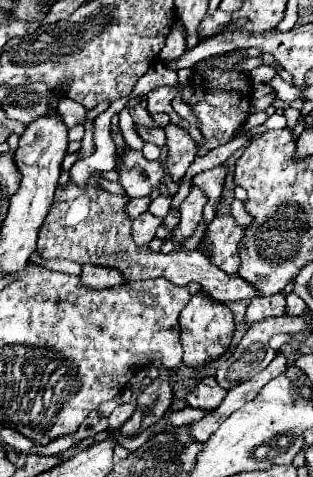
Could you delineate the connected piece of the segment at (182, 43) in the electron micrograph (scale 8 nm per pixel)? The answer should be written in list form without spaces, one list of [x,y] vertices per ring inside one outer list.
[[[172,28],[172,32],[166,38],[164,48],[160,50],[160,62],[168,64],[172,60],[178,60],[186,50],[186,28]]]

